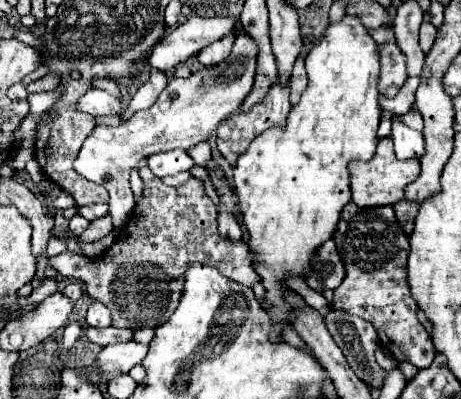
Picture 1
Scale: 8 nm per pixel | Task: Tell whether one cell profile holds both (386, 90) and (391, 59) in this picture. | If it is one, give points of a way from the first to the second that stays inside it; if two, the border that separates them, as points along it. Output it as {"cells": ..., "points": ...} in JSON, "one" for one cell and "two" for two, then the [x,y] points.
{"cells":"one","points":[[384,75]]}

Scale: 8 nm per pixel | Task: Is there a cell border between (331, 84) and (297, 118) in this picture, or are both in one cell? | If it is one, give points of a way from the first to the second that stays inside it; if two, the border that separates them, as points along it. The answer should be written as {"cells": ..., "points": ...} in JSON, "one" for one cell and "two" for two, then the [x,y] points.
{"cells":"one","points":[[309,97]]}

